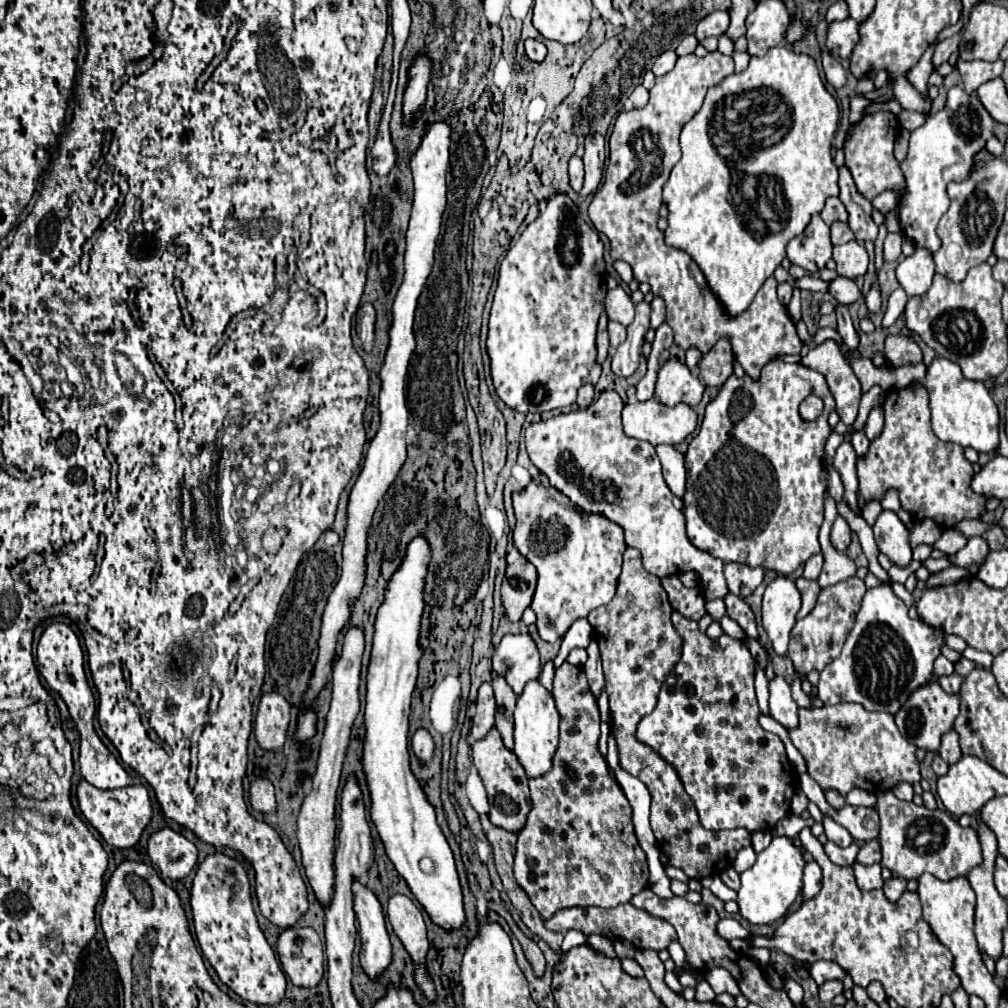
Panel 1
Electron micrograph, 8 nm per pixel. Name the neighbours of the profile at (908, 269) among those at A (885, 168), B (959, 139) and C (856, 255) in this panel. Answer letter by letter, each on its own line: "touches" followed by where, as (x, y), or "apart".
A: apart
B: touches (926, 250)
C: apart

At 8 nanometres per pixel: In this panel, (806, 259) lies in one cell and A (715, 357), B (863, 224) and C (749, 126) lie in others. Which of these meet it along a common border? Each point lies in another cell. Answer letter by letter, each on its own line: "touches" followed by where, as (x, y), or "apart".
A: apart
B: apart
C: touches (799, 234)

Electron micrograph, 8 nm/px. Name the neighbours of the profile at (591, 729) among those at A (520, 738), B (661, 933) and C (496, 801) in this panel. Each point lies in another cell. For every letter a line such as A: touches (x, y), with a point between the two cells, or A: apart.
A: touches (558, 737)
B: touches (587, 906)
C: touches (529, 808)

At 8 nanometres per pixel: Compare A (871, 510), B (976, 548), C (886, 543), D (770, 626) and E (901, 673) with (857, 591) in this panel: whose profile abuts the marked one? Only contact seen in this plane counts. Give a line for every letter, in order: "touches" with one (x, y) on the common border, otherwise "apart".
A: apart
B: apart
C: apart
D: touches (788, 637)
E: touches (848, 633)

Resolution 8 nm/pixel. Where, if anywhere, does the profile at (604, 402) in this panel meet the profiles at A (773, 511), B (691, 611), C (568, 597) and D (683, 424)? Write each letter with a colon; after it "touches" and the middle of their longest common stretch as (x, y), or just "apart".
A: touches (695, 545)
B: touches (702, 592)
C: touches (583, 510)
D: touches (631, 436)

